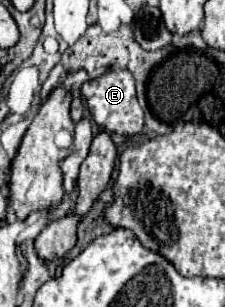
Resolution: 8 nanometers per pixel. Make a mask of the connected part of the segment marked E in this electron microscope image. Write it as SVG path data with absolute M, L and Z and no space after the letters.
M109 69L105 75L83 83L79 95L87 99L87 107L95 125L107 133L119 135L137 135L143 129L143 111L137 103L135 95L135 81L127 69Z

